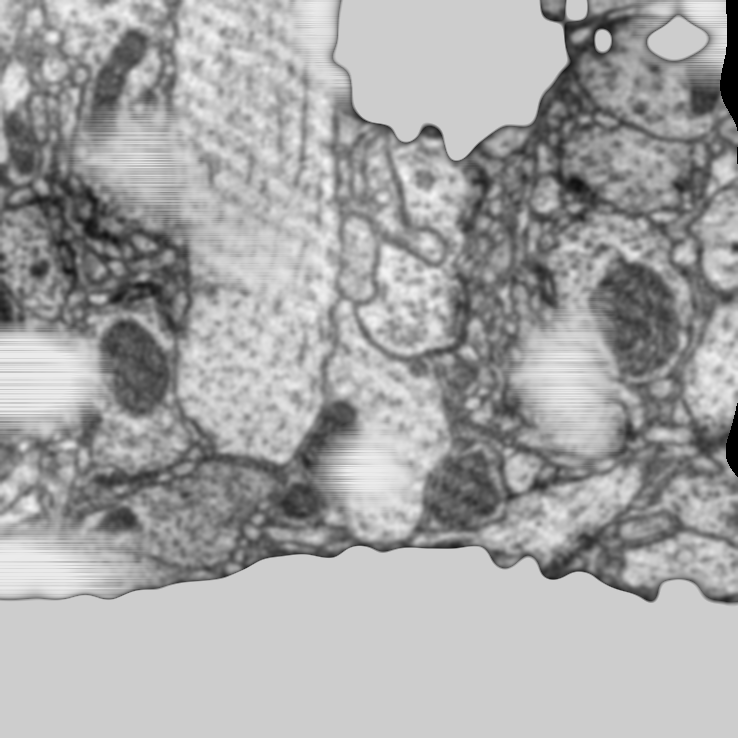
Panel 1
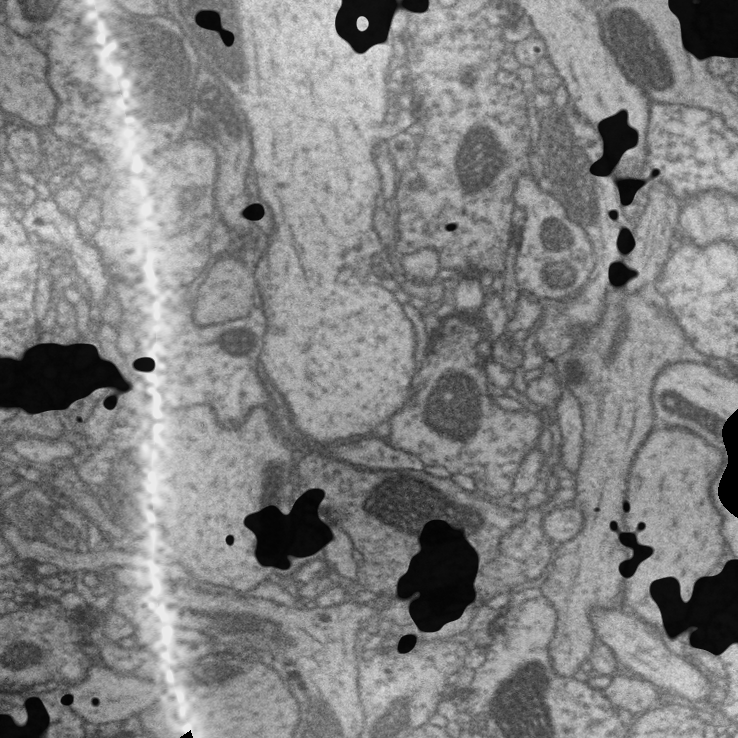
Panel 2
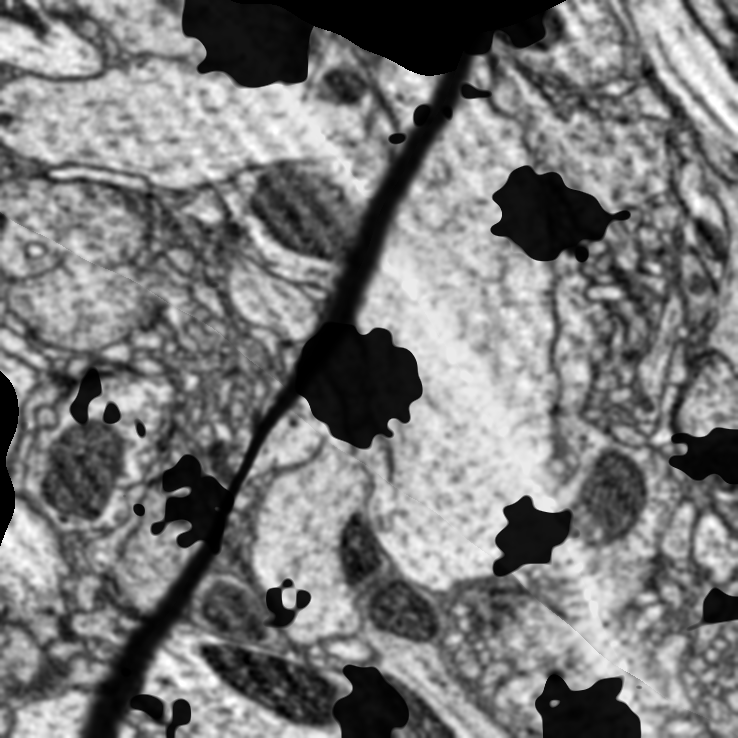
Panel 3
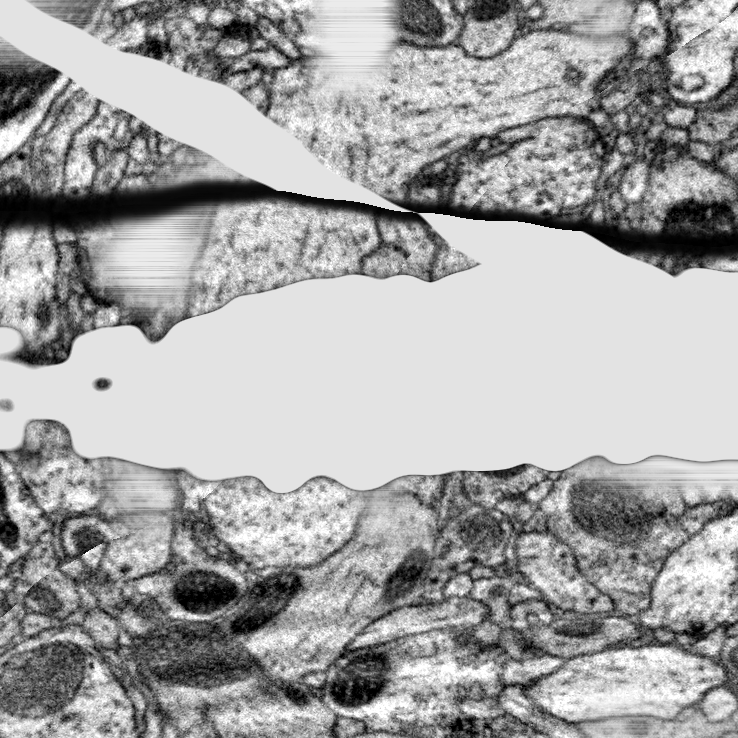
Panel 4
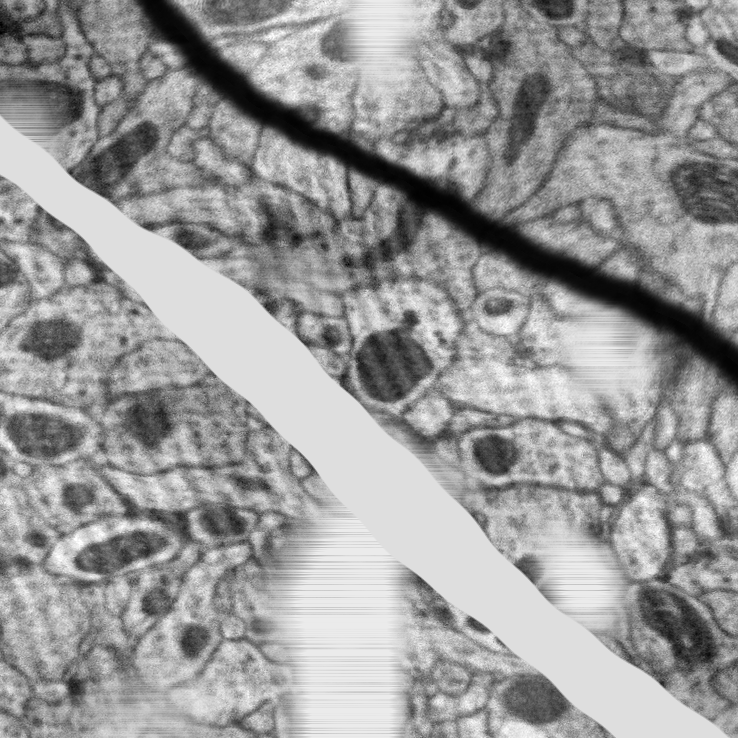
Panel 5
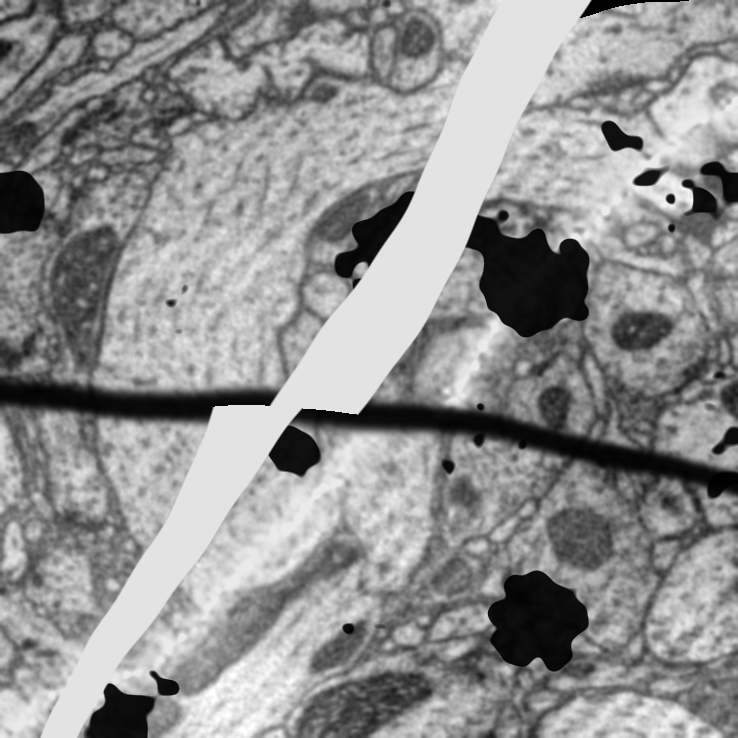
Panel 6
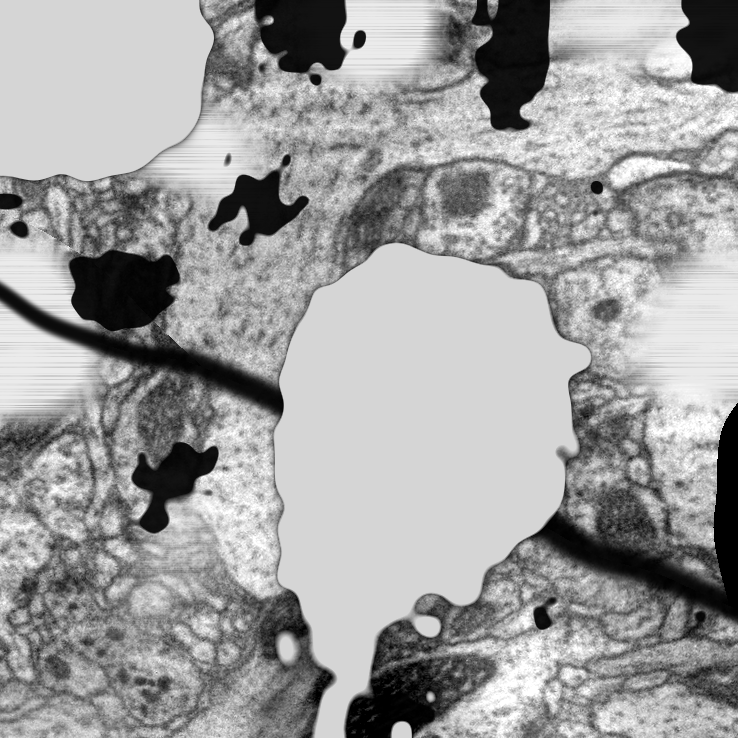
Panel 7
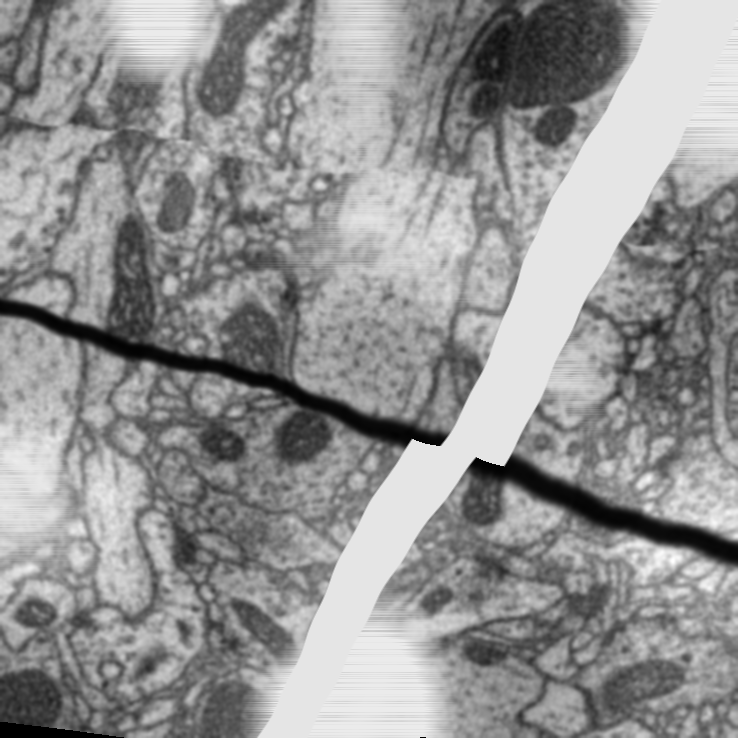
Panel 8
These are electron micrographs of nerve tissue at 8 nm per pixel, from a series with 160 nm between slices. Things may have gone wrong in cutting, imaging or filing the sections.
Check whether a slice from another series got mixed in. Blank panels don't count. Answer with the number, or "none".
5

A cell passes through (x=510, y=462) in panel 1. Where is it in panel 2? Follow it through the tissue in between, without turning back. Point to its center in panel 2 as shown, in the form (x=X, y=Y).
(x=38, y=452)

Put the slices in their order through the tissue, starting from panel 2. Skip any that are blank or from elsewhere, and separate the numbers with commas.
2, 8, 1, 3, 7, 6, 4

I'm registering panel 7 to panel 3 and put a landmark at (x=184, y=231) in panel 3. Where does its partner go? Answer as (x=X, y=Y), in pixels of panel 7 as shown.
(x=574, y=222)

